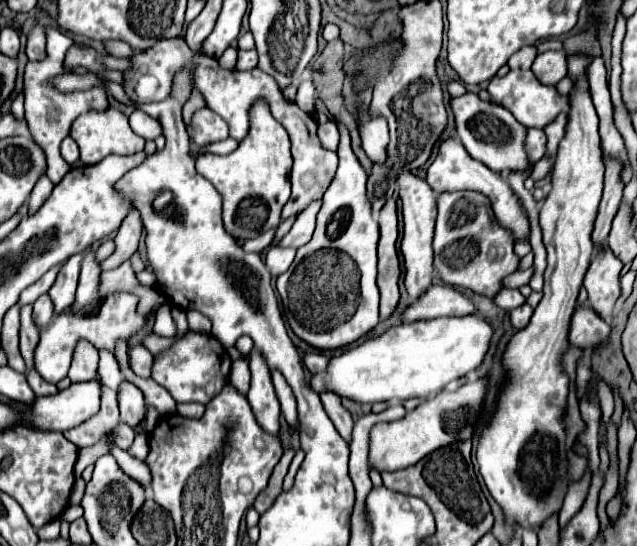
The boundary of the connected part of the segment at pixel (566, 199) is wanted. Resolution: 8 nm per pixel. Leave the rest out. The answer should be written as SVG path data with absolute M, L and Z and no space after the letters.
M569 56L569 76L575 78L575 90L571 92L573 106L569 110L567 134L559 144L555 160L553 190L539 214L543 244L547 248L543 300L535 308L531 322L511 338L505 350L503 364L509 380L477 448L479 472L491 496L501 506L505 520L513 526L529 526L535 530L539 530L547 518L559 514L571 486L565 448L569 376L563 368L563 354L571 346L571 316L591 264L591 230L603 192L605 166L601 162L597 114L585 82L585 62L589 62L589 58Z

